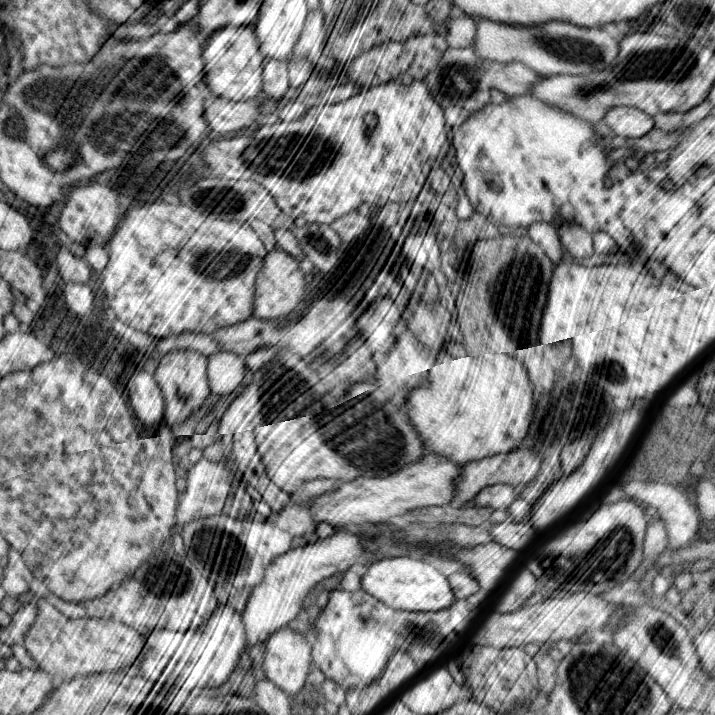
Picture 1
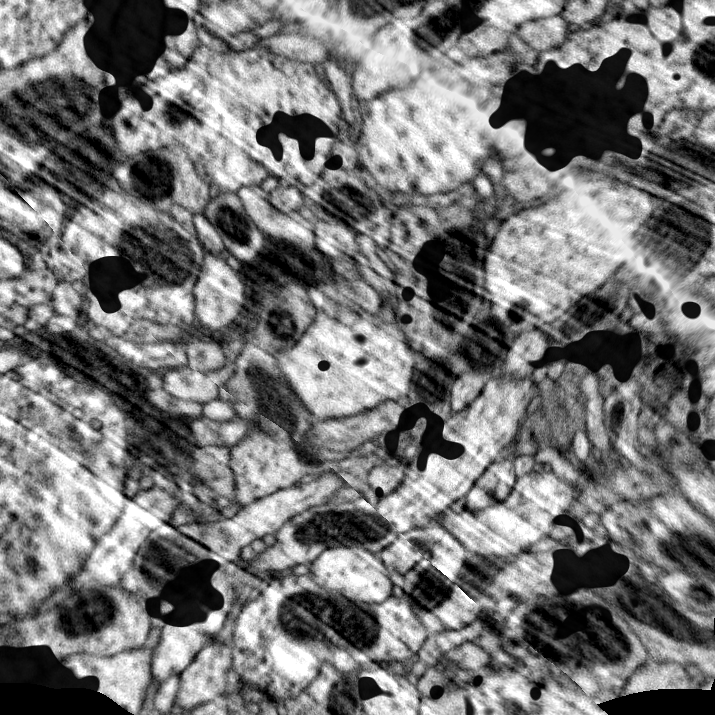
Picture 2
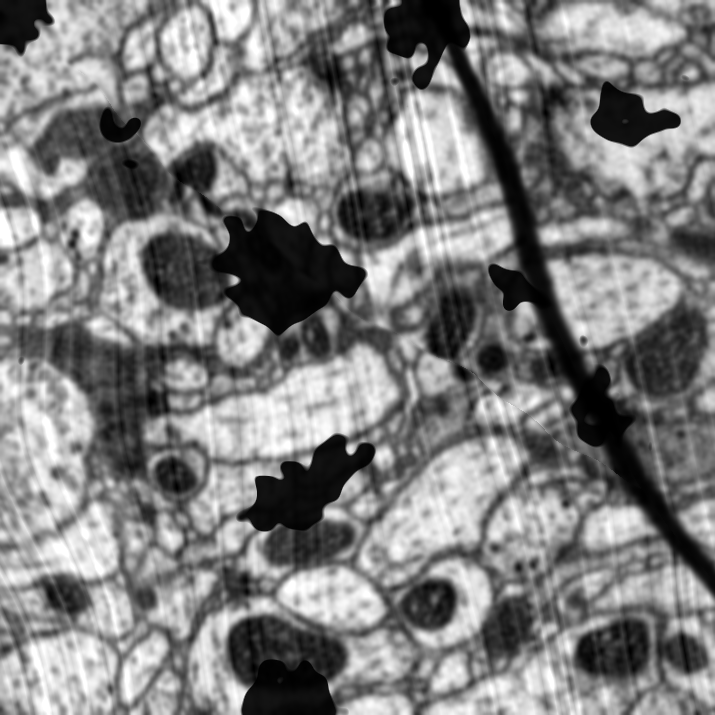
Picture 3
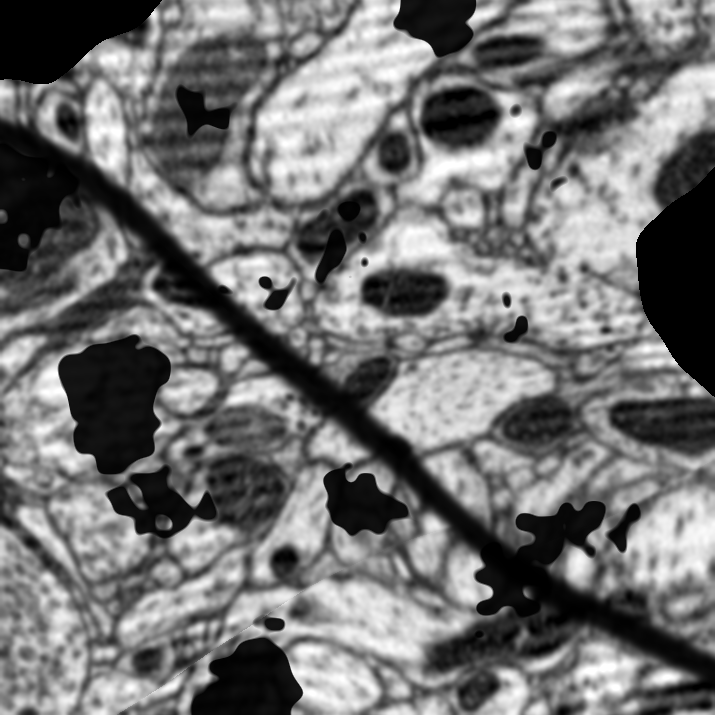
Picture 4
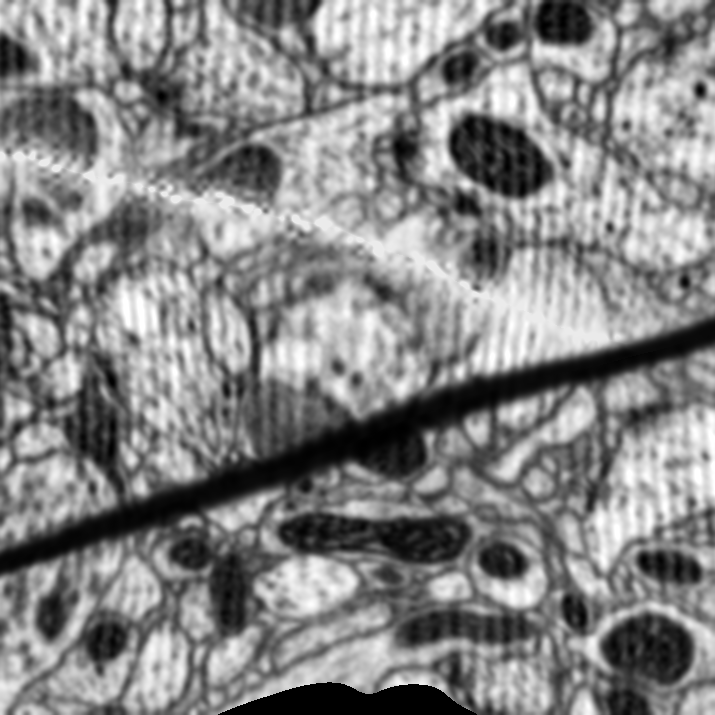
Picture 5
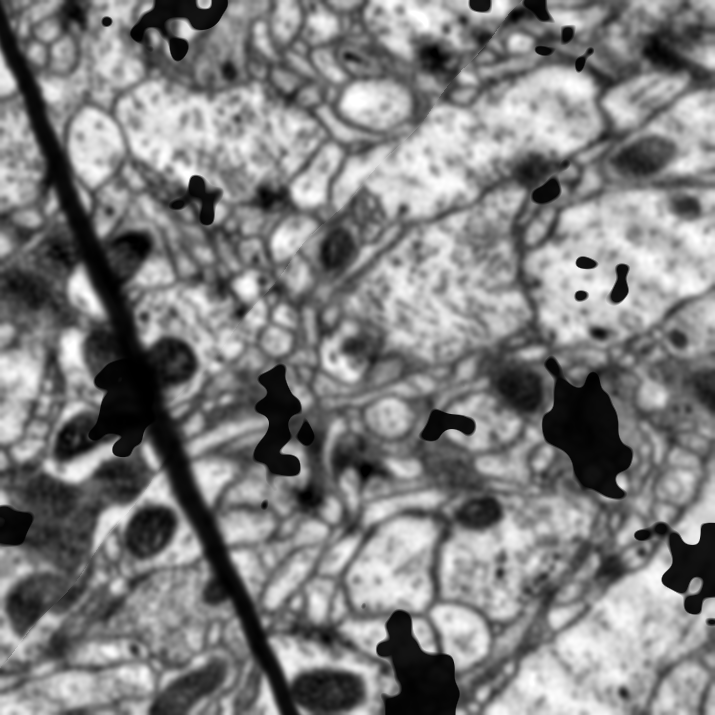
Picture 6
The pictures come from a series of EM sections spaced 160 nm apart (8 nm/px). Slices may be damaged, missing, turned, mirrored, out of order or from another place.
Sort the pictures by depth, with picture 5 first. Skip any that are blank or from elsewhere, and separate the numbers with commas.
5, 4, 1, 2, 3, 6

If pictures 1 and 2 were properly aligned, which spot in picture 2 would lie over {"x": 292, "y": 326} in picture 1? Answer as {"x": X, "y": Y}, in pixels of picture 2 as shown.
{"x": 244, "y": 318}

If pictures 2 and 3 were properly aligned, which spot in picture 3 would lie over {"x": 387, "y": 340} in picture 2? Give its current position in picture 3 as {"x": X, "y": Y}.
{"x": 400, "y": 369}

